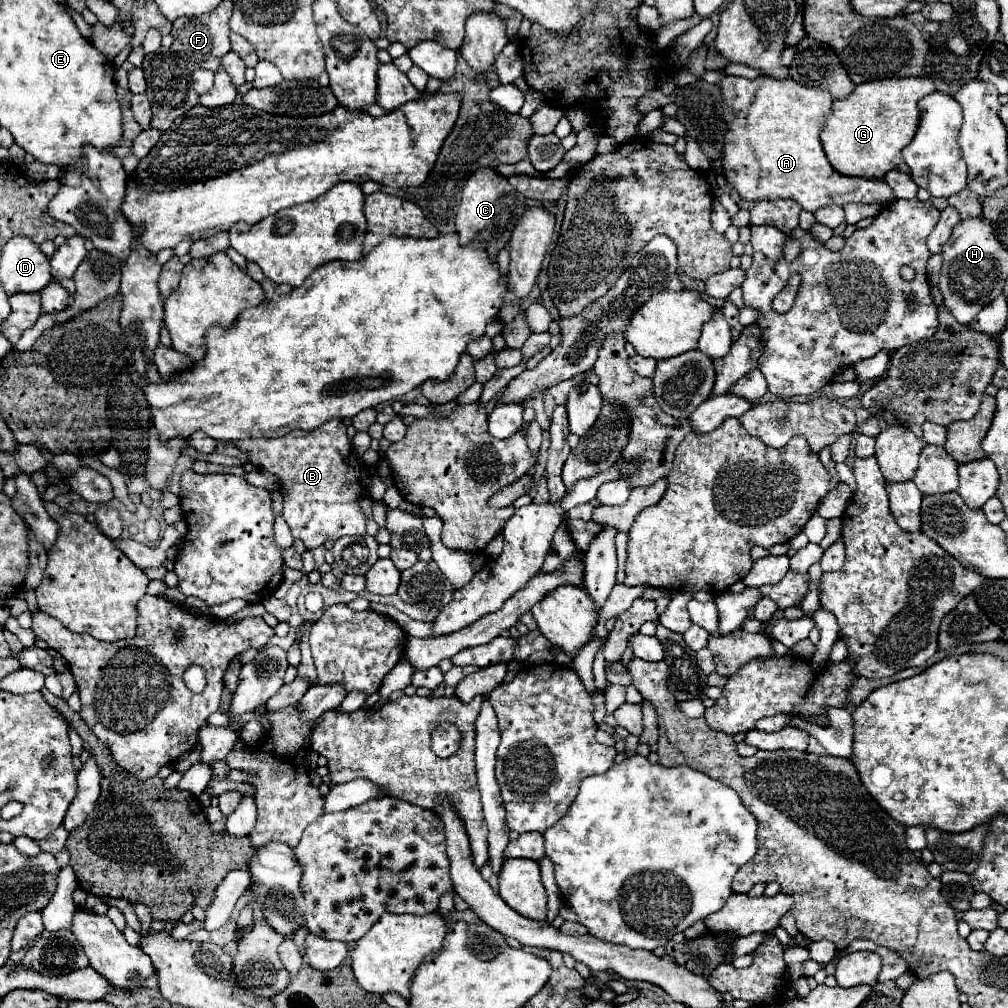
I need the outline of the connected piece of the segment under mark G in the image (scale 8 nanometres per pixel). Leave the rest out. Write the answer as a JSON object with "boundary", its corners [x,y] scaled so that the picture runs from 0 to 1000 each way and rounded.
{"boundary":[[[888,76],[850,84],[840,98],[826,100],[826,112],[814,132],[822,162],[836,174],[876,176],[884,168],[902,170],[896,164],[894,150],[910,132],[914,120],[912,98],[926,92],[922,76]]]}

